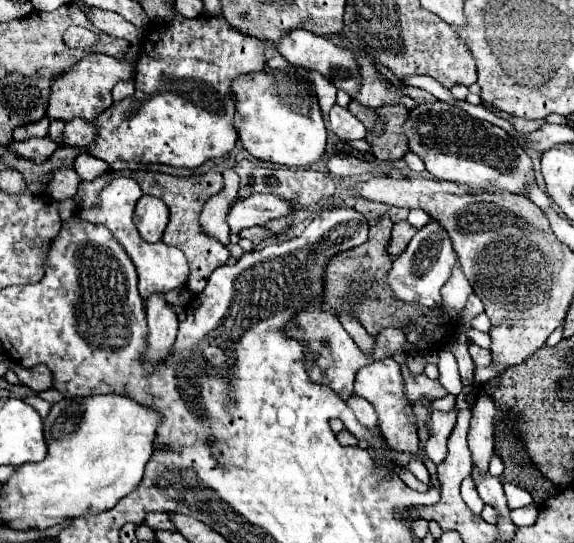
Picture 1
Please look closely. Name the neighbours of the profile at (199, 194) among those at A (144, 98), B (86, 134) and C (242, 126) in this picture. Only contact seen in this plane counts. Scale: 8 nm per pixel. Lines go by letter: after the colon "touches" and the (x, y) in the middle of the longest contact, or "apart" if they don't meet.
A: touches (133, 170)
B: apart
C: apart

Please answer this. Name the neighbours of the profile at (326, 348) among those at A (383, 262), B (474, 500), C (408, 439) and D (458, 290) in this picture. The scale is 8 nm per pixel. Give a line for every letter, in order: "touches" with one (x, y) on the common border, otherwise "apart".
A: touches (330, 308)
B: apart
C: touches (356, 373)
D: apart

